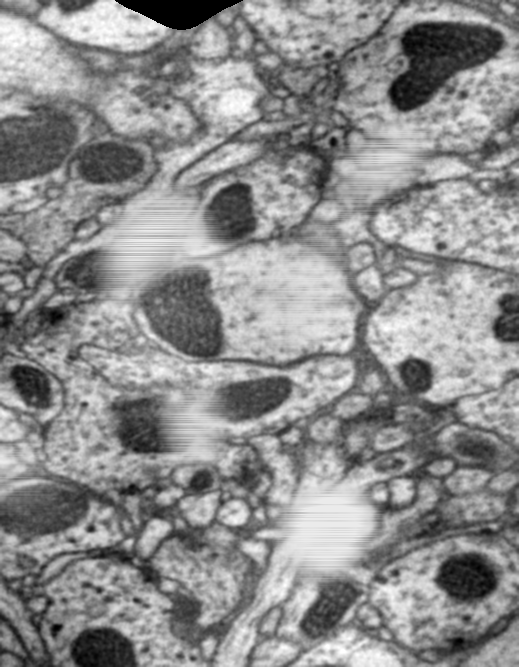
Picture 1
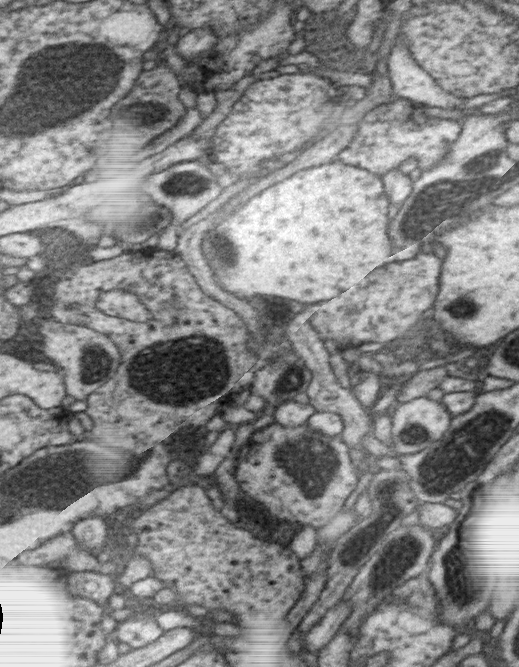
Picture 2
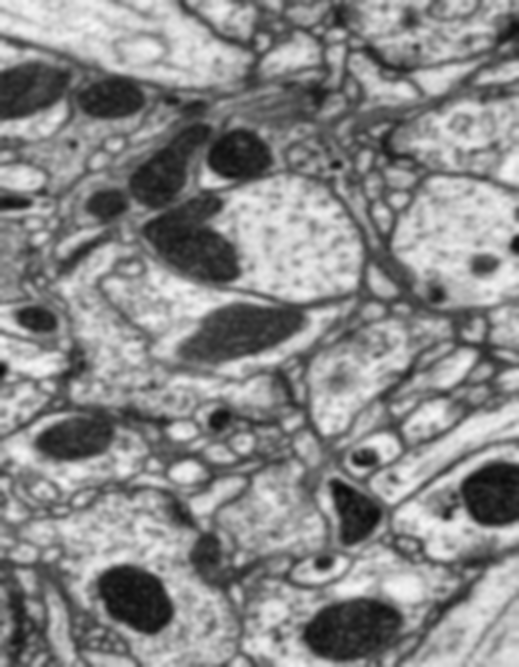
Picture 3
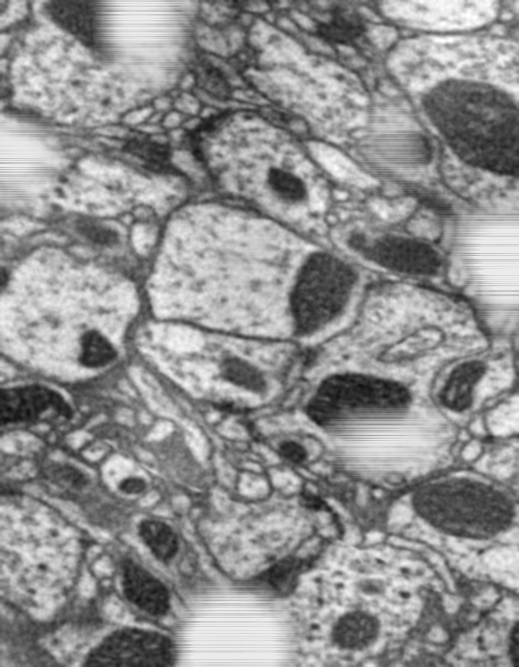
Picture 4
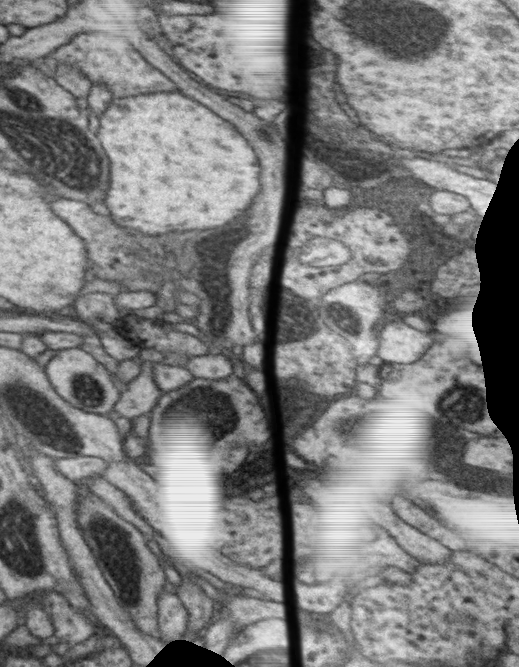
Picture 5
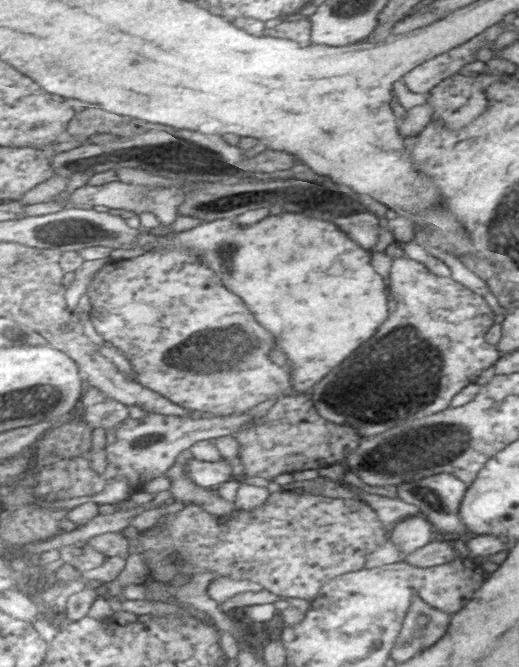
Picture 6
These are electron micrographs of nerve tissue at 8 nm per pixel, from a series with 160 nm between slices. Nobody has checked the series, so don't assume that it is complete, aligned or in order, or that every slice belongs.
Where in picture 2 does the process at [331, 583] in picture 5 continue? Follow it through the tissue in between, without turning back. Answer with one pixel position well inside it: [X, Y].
[142, 631]

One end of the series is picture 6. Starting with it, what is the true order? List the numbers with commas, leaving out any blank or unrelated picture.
6, 3, 1, 4, 2, 5

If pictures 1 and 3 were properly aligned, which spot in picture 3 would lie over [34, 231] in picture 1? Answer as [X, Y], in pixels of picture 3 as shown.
[50, 166]

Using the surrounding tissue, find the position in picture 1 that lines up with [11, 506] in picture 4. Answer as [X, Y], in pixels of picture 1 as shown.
[461, 552]

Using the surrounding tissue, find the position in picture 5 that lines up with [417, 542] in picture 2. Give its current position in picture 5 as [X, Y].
[75, 497]

